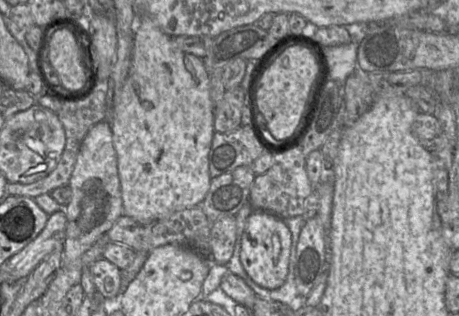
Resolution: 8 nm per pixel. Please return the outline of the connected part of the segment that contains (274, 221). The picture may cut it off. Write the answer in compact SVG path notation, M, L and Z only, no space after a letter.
M254 211L248 218L242 235L240 261L249 277L259 286L274 290L286 281L292 233L284 219L266 211Z

